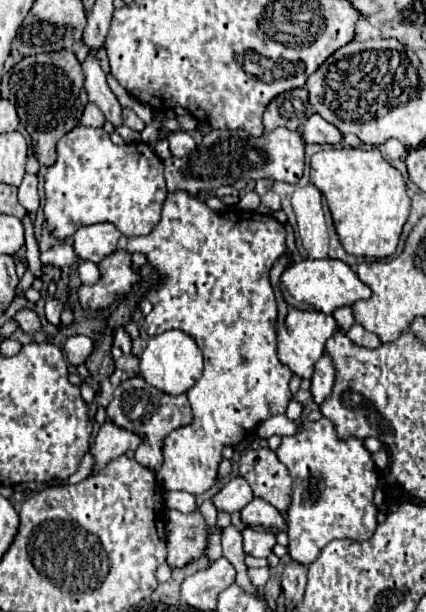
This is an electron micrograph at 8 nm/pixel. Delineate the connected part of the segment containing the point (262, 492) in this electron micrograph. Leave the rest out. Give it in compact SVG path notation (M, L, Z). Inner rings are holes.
M269 447L247 451L239 461L241 475L253 487L255 497L269 501L279 511L287 511L291 499L291 475Z

